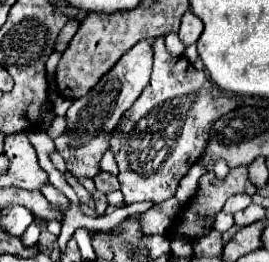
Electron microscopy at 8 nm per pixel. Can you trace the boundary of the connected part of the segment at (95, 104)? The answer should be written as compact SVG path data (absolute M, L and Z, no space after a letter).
M144 38L136 42L130 52L126 52L110 72L106 72L100 82L82 98L74 100L68 108L68 128L66 132L54 140L56 150L66 160L66 166L72 176L90 176L94 178L100 172L100 158L108 150L108 138L116 128L118 120L124 112L134 104L140 92L146 88L152 72L152 42L154 38Z

